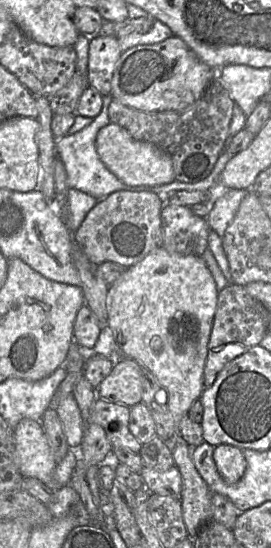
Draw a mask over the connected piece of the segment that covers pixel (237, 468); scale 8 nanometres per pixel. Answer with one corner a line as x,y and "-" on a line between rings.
221,444
214,448
213,459
217,470
227,484
237,483
245,473
247,462
242,449

